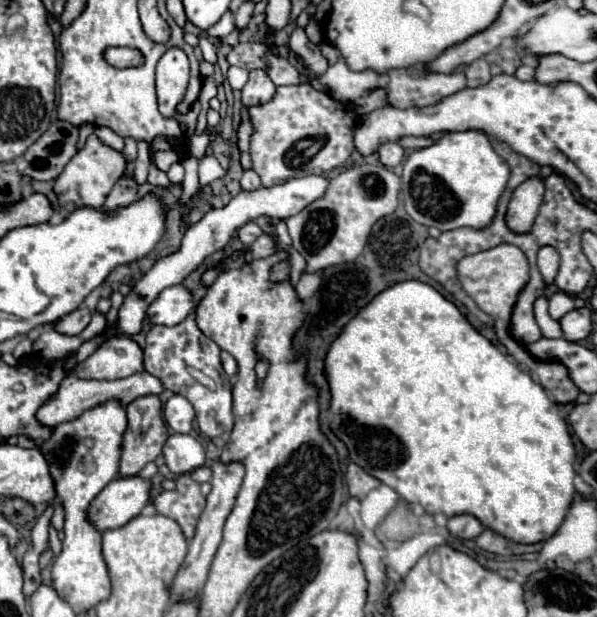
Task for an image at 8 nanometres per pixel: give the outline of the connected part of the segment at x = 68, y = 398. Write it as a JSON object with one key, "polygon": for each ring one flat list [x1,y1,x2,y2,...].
{"polygon":[[146,370,136,372,128,378,120,378,120,380,82,380,76,374,70,374,62,380,60,390,38,410,38,420,46,426,58,426,62,422,74,420,76,416,80,416,80,412,86,412,88,408,94,408,96,404,104,404,108,400,116,400,122,406,128,406,132,400,136,400,136,396,148,396,148,394,160,394,164,390,164,384,160,378,148,374]]}

